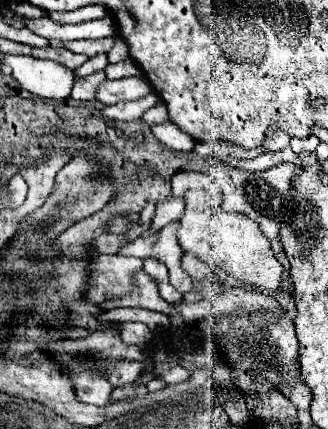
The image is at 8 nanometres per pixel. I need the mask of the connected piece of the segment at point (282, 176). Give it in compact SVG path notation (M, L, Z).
M214 157L204 158L206 160L206 172L214 183L220 188L223 194L222 209L224 212L244 212L246 216L250 216L254 222L260 224L262 232L268 236L268 240L272 242L272 248L278 256L280 262L284 262L284 268L288 272L288 262L286 256L282 254L282 246L280 246L280 238L278 238L278 230L280 230L280 210L284 204L288 204L288 196L292 194L292 176L296 176L300 172L299 167L293 163L282 163L264 172L246 172L240 170L239 160L228 158L219 160Z

